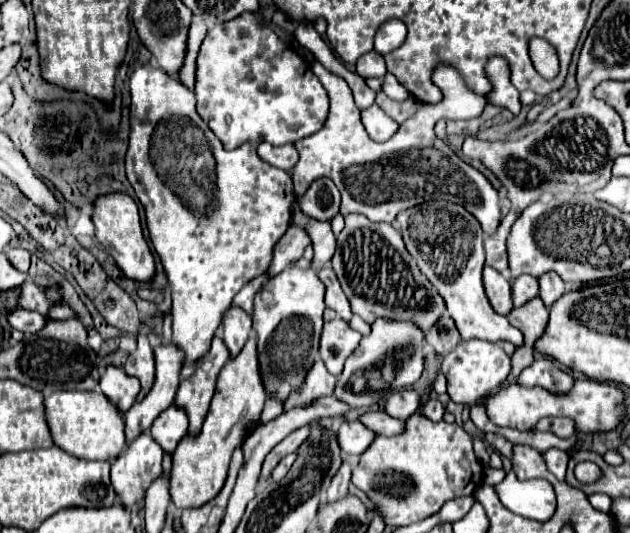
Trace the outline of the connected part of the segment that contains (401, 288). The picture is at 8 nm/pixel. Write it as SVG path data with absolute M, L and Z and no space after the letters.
M359 213L347 215L345 229L337 237L333 271L351 301L353 313L367 323L373 323L375 317L405 319L415 321L423 331L427 331L445 311L443 299L427 277L423 277L415 259L405 249L401 233L389 223L373 223Z

